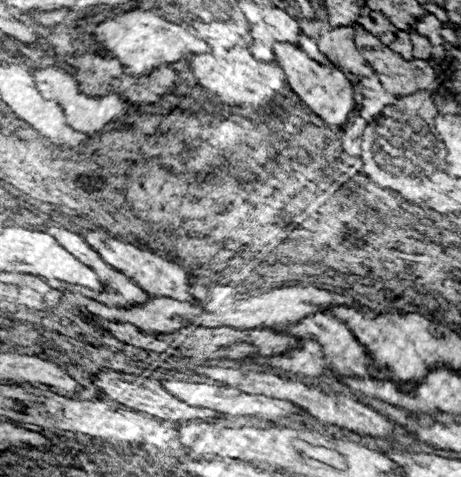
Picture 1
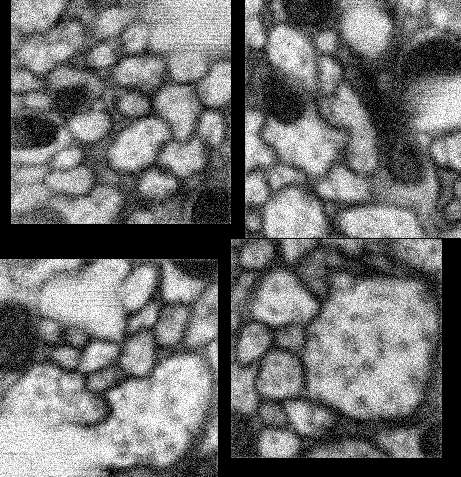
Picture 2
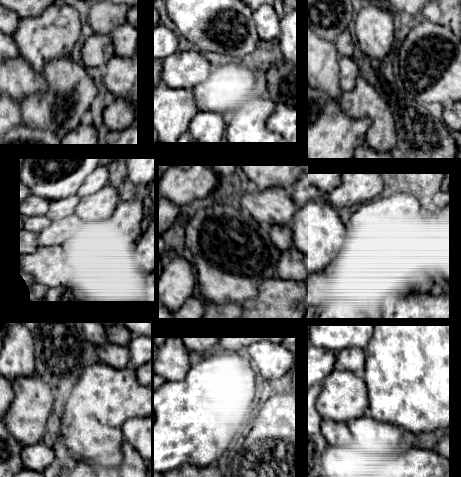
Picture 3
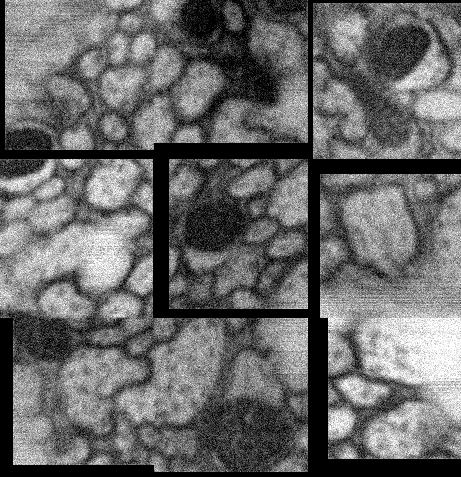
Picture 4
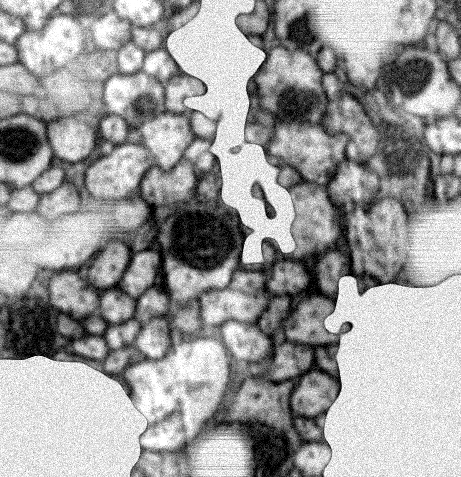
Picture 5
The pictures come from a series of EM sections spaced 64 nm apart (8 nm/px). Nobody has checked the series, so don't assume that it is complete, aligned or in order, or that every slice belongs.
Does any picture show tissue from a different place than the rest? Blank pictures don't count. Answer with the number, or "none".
1

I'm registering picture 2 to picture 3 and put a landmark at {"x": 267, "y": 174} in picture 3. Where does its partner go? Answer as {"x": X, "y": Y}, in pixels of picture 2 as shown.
{"x": 253, "y": 157}

